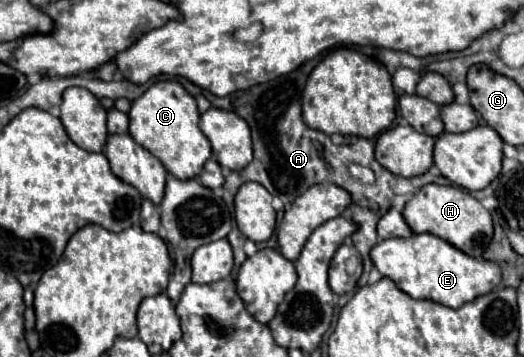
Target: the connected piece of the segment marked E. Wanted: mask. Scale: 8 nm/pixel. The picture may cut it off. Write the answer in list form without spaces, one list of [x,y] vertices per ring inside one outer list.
[[[415,233],[407,239],[385,239],[373,247],[371,259],[383,277],[393,279],[395,285],[413,299],[431,299],[453,309],[493,291],[501,283],[501,267],[495,261],[469,257],[431,233]]]

